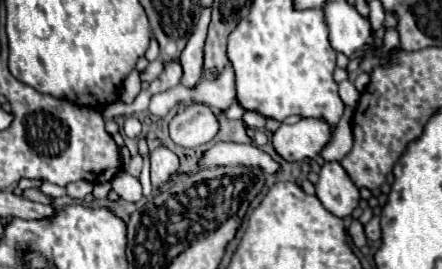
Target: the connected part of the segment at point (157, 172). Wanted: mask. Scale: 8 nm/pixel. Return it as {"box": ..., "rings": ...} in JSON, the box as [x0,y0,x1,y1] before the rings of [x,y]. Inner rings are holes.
{"box":[152,145,178,189],"rings":[[[164,145],[152,151],[152,187],[160,189],[178,171],[178,157]]]}

